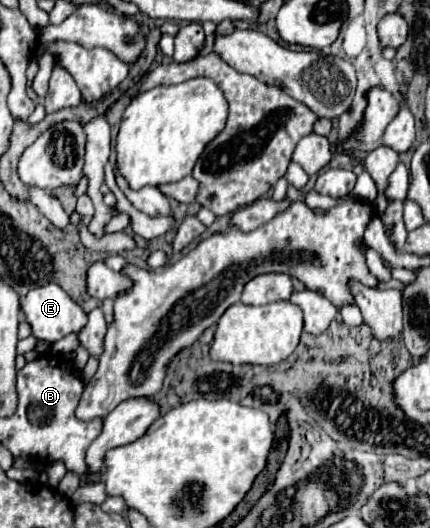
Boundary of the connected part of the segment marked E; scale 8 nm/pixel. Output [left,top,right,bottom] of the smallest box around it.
[22,284,88,342]

